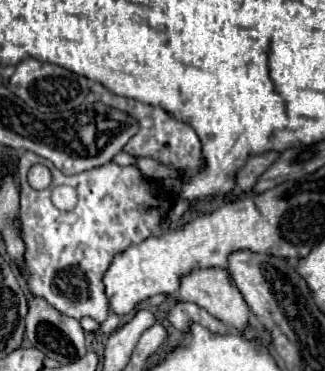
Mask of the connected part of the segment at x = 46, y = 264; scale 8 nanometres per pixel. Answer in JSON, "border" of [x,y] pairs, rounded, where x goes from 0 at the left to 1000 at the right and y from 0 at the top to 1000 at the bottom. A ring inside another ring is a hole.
{"border":[[[68,410],[55,474],[62,474],[62,496],[68,496],[62,604],[68,604],[68,642],[80,652],[86,776],[92,776],[92,787],[111,792],[111,798],[129,798],[148,819],[160,819],[172,836],[185,836],[203,852],[222,852],[234,863],[246,863],[252,852],[277,852],[295,868],[320,868],[326,852],[338,846],[338,825],[332,825],[332,803],[320,792],[314,739],[326,733],[351,685],[388,674],[394,663],[412,663],[437,647],[449,647],[462,636],[498,631],[492,593],[517,577],[517,566],[529,555],[529,534],[511,528],[511,523],[468,523],[455,485],[431,469],[431,458],[418,447],[363,447],[351,437],[265,458],[265,464],[246,464],[246,469],[197,474],[178,453],[166,453],[166,442],[154,442],[154,431],[129,426],[105,410]],[[98,442],[135,442],[135,447],[154,453],[160,496],[142,512],[105,512],[80,491],[80,469],[86,469]],[[185,496],[209,496],[240,518],[240,550],[222,571],[178,566],[154,539],[166,501],[185,501]],[[302,566],[308,566],[308,615],[265,615],[265,577],[271,577],[271,588],[283,588],[283,577],[295,588]]]}

